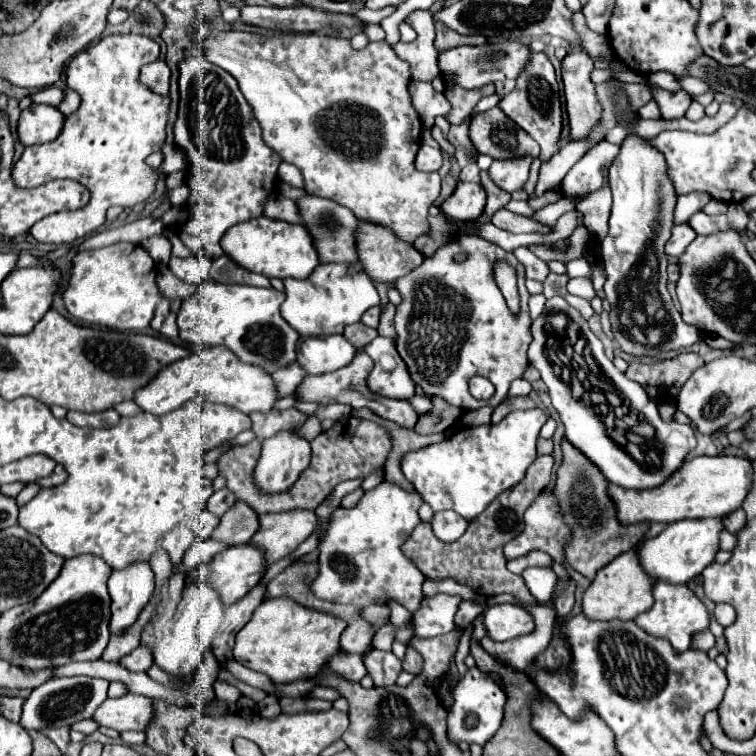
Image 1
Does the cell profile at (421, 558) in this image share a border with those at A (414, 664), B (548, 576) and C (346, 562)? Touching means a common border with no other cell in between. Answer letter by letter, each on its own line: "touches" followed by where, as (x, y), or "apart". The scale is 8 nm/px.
A: apart
B: touches (528, 588)
C: touches (410, 557)

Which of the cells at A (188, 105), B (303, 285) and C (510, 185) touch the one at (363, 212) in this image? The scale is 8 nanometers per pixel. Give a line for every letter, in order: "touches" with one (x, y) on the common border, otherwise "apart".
A: touches (246, 101)
B: apart
C: apart

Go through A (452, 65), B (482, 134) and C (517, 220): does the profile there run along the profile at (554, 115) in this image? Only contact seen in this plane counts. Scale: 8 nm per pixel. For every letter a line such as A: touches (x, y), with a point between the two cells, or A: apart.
A: touches (526, 65)
B: touches (521, 128)
C: apart

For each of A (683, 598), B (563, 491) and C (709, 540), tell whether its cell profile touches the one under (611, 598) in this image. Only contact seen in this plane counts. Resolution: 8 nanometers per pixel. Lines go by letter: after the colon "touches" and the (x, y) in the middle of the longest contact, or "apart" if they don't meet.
A: touches (652, 604)
B: touches (612, 560)
C: touches (642, 568)

